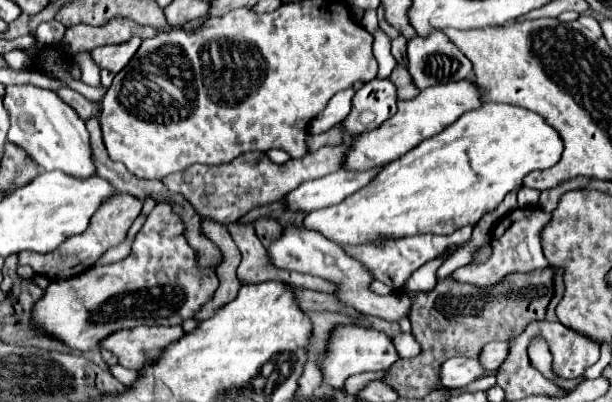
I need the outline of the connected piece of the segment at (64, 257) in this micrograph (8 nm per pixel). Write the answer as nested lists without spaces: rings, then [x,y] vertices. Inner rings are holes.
[[[113,194],[111,198],[107,198],[101,208],[97,210],[97,214],[93,214],[91,222],[89,222],[89,228],[81,234],[75,234],[73,238],[67,238],[57,250],[49,252],[49,254],[37,254],[37,252],[21,252],[19,254],[19,264],[27,264],[31,266],[37,274],[45,274],[49,276],[51,280],[59,280],[59,278],[69,278],[69,276],[75,276],[87,268],[91,268],[95,264],[95,260],[111,246],[117,246],[125,240],[131,224],[135,222],[135,218],[139,216],[141,212],[141,206],[143,202],[133,198],[131,194]]]

